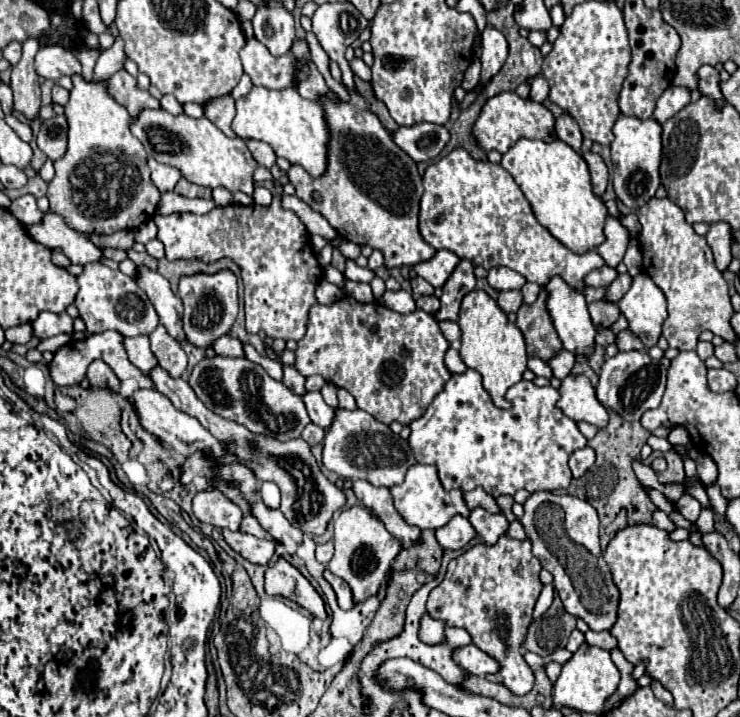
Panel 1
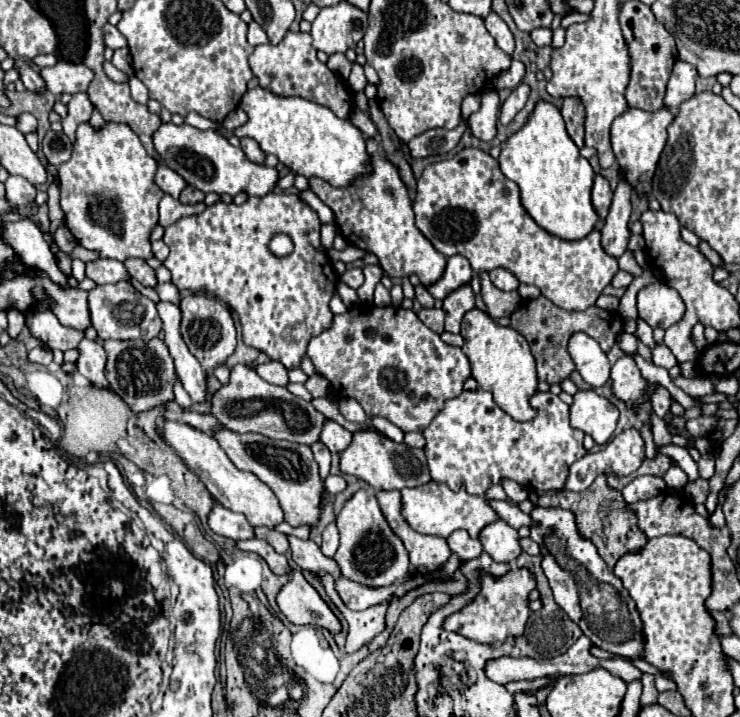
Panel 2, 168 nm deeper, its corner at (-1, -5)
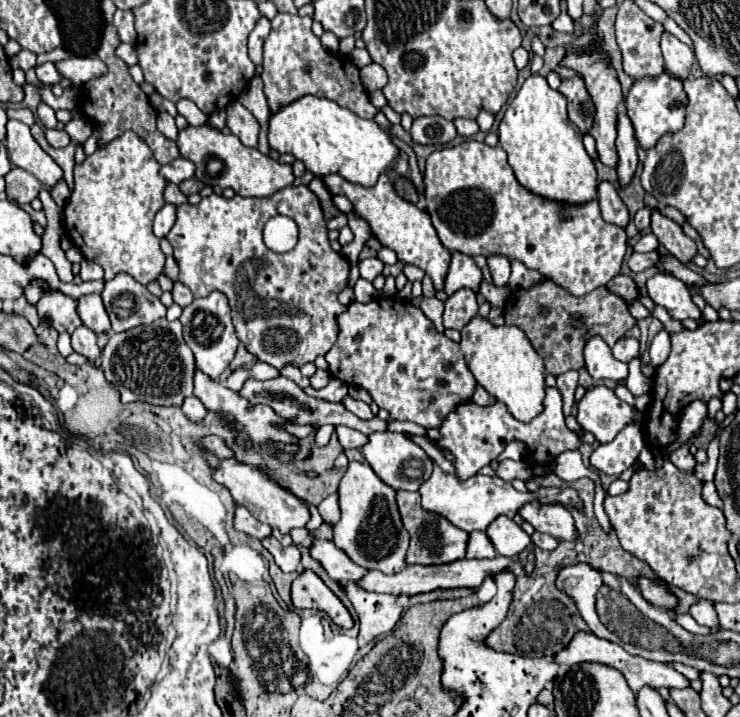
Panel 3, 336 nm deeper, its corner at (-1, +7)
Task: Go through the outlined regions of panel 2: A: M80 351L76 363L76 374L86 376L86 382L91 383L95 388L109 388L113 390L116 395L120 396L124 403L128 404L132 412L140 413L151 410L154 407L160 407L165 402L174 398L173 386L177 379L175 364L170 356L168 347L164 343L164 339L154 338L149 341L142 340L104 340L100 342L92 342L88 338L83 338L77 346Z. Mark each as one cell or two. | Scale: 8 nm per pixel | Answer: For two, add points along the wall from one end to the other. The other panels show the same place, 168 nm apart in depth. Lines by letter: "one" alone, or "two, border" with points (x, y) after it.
A: two, border (102, 344), (101, 346), (106, 355), (104, 372), (109, 387)

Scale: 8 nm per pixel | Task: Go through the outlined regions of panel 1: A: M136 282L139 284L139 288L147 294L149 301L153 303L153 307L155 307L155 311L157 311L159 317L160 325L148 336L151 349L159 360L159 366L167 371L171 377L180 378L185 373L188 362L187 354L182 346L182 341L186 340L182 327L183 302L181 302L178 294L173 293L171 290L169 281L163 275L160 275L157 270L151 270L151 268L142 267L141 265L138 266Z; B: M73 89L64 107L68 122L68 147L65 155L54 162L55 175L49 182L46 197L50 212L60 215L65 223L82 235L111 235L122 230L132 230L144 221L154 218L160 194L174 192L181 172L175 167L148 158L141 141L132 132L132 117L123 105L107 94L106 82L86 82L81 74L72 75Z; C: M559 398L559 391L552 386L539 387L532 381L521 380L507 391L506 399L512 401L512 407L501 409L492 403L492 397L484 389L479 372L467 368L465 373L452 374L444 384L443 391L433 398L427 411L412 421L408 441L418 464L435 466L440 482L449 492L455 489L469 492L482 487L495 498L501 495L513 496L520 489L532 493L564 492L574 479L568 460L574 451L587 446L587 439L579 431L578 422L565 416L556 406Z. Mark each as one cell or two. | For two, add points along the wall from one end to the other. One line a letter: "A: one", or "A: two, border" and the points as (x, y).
A: two, border (160, 325), (169, 334), (181, 344)
B: two, border (148, 158), (147, 166), (151, 182), (160, 193)
C: one

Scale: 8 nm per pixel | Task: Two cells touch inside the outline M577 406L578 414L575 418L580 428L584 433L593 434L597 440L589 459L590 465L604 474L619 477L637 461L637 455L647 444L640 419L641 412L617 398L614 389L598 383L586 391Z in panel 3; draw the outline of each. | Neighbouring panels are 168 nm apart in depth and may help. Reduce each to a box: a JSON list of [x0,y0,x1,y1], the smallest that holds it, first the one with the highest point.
[[577,383,641,444],[589,424,646,477]]

